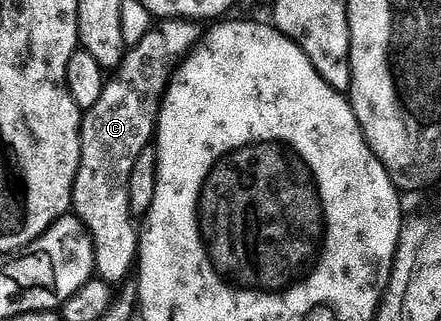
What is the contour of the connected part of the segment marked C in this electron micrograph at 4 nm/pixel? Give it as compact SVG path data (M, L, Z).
M163 19L158 22L143 39L135 46L128 48L120 63L115 77L106 82L101 99L86 110L83 119L83 134L81 135L81 163L75 176L75 190L71 196L74 216L87 226L91 241L95 245L95 273L108 283L123 281L132 276L133 266L137 261L139 251L139 233L136 222L131 216L129 207L129 191L127 184L133 171L133 163L152 144L159 107L163 94L167 92L167 83L179 58L192 48L192 26L183 19Z

